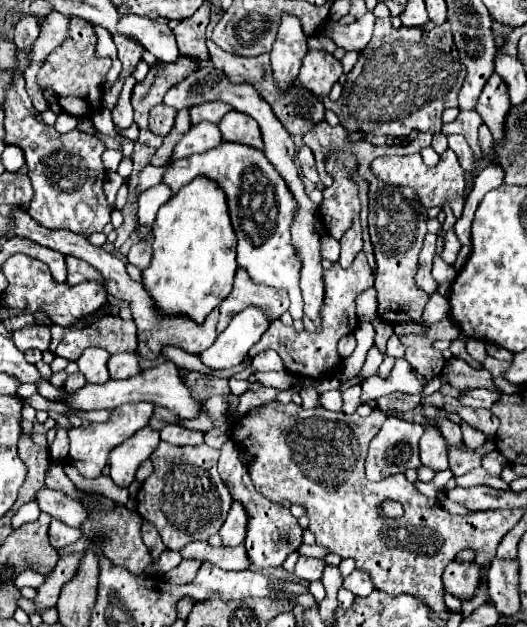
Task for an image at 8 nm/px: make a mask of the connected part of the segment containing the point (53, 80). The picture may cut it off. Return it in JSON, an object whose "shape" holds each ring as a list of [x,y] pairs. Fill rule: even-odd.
{"shape":[[[73,17],[69,24],[68,38],[64,38],[64,42],[52,50],[38,74],[40,86],[50,86],[56,92],[62,110],[76,118],[90,114],[86,112],[86,98],[102,98],[100,82],[112,66],[110,58],[96,58],[96,43],[97,35],[92,24],[84,18]]]}

